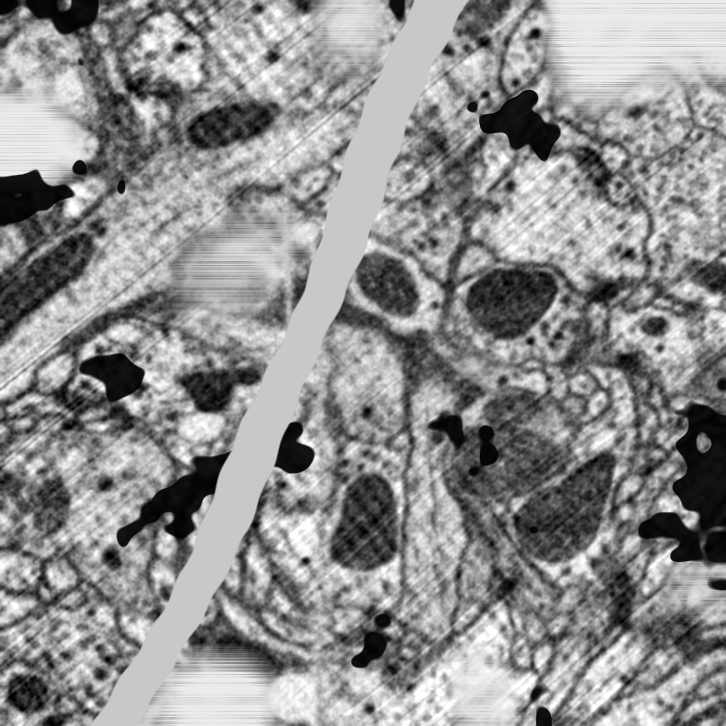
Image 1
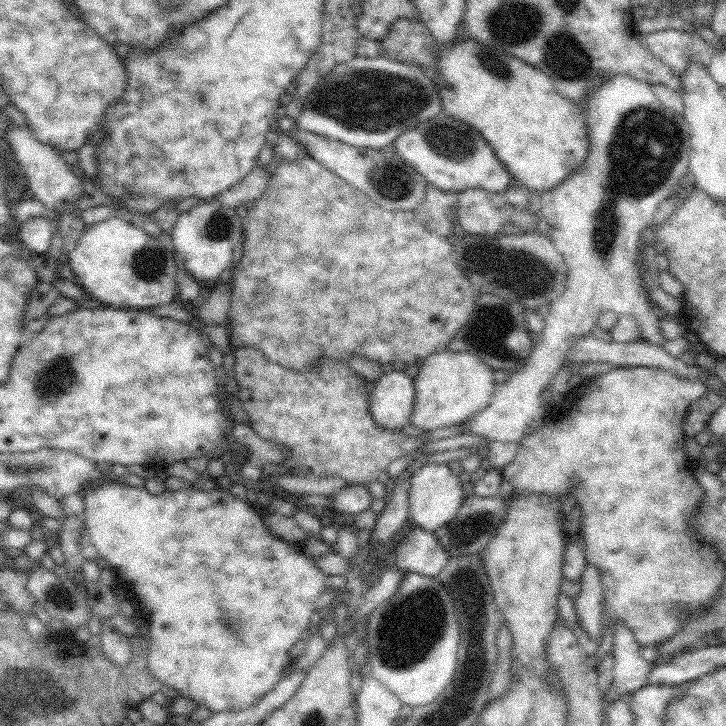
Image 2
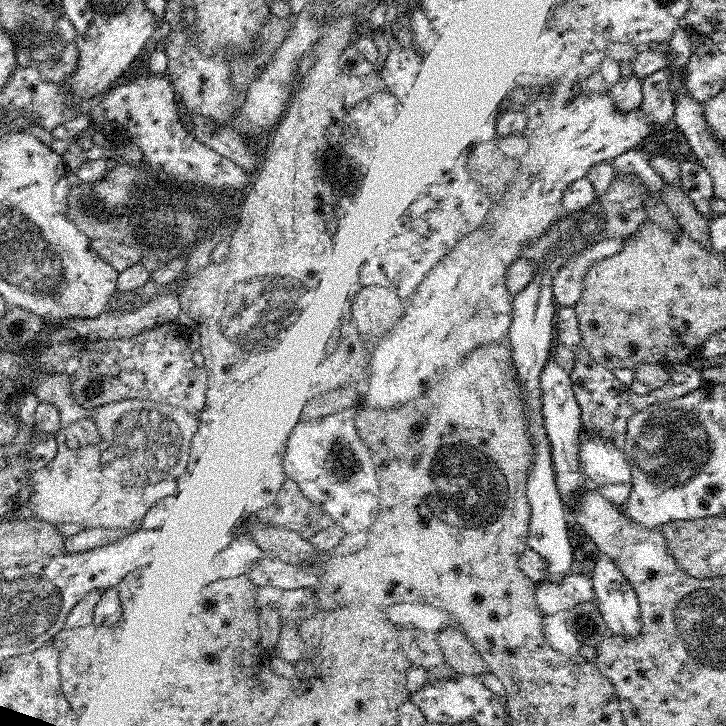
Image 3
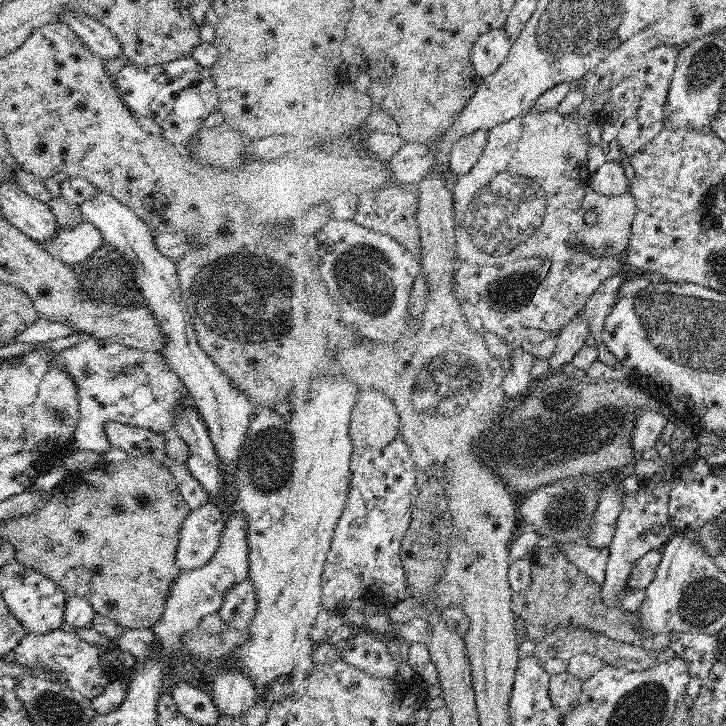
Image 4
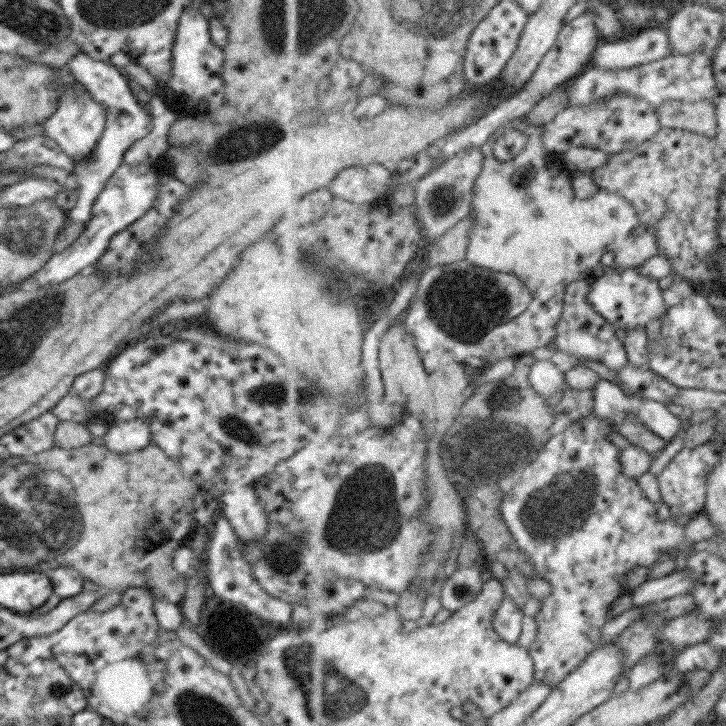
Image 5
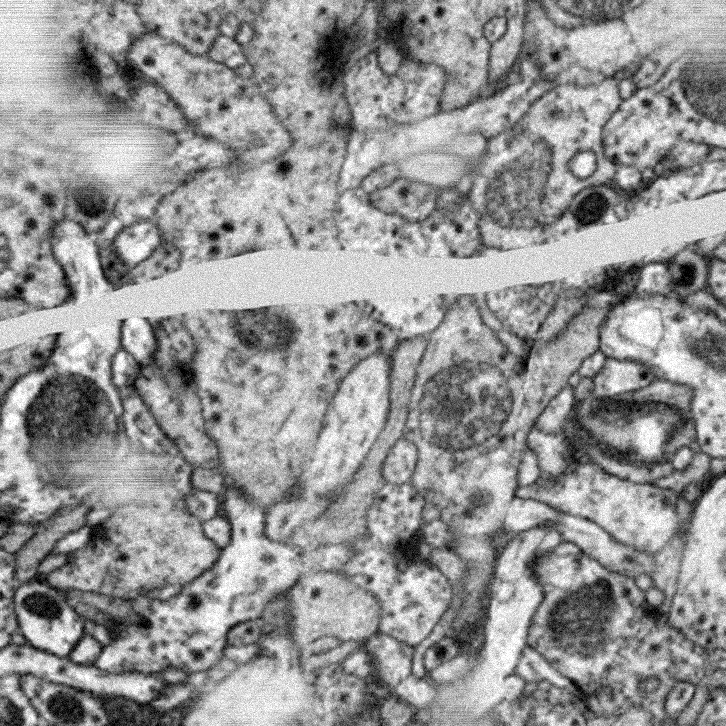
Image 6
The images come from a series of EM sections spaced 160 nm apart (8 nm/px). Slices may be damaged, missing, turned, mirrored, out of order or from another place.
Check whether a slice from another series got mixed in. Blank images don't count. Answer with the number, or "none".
2

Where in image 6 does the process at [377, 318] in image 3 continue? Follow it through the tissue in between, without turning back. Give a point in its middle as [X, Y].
[400, 467]

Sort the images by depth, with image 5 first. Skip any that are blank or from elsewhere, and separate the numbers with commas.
5, 1, 4, 3, 6

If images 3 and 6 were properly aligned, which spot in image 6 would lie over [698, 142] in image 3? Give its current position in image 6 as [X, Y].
[151, 711]

